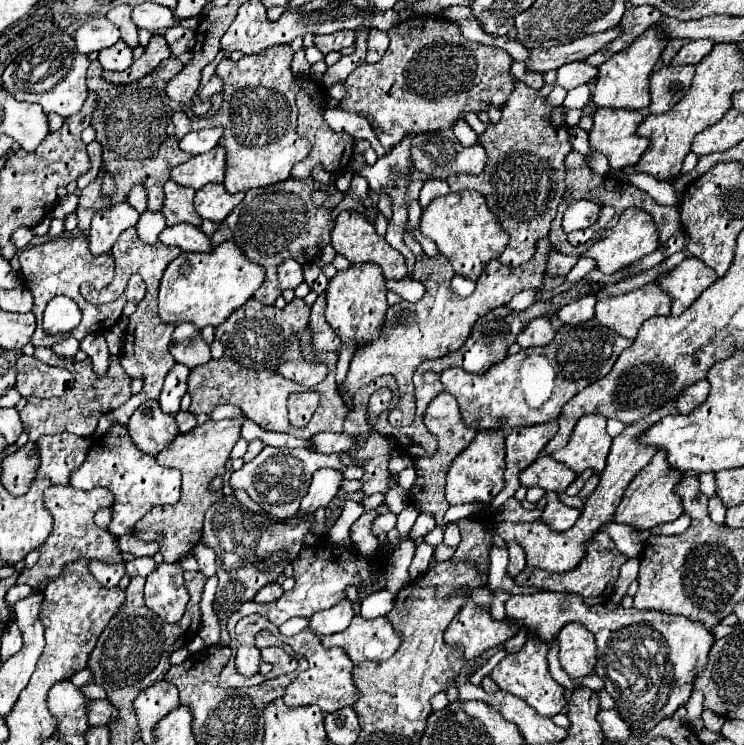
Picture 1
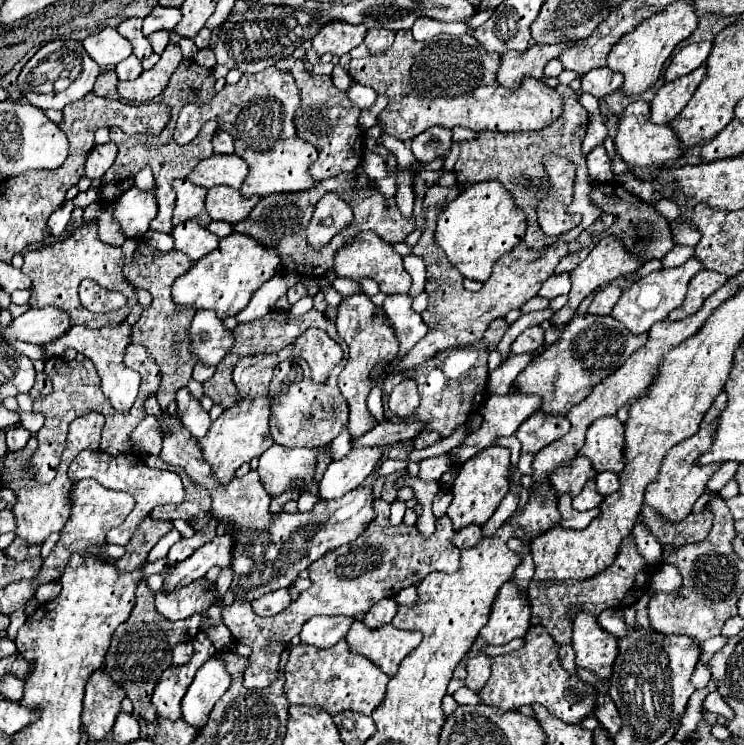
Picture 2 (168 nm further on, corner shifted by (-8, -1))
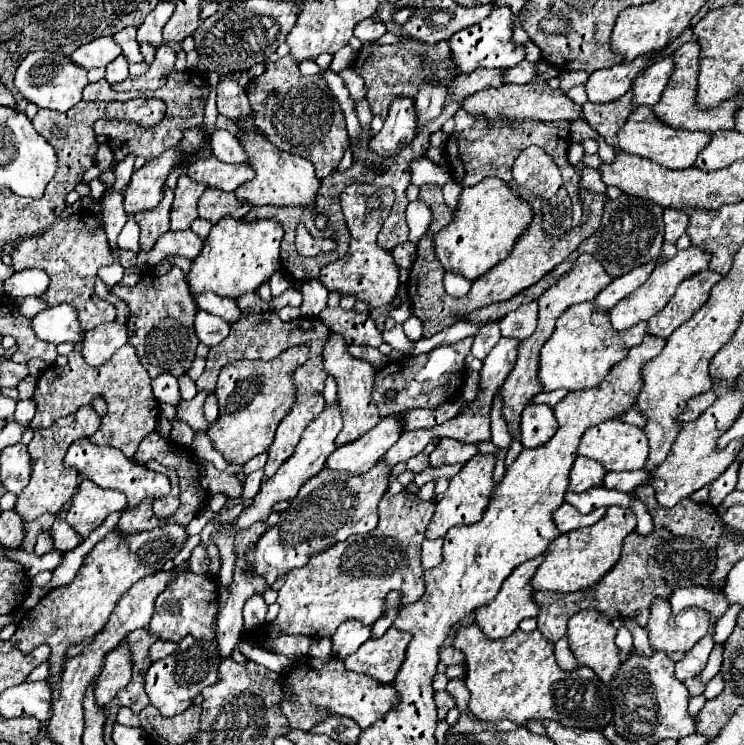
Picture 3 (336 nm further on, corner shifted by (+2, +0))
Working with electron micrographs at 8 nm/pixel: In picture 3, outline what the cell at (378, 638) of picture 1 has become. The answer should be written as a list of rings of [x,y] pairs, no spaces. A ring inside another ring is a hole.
[[[389,627],[383,637],[367,639],[353,655],[345,657],[345,669],[355,673],[367,673],[379,683],[393,683],[403,659],[411,635]]]

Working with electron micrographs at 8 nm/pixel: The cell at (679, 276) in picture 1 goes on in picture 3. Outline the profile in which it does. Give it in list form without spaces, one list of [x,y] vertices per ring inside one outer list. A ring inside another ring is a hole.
[[[707,269],[681,281],[677,285],[675,295],[669,299],[667,307],[661,309],[659,315],[653,315],[647,321],[649,333],[659,337],[669,337],[679,325],[691,319],[691,315],[709,299],[709,291],[719,279],[721,275]]]

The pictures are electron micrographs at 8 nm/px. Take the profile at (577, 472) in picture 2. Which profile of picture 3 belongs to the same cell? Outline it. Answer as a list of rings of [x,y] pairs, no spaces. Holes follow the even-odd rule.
[[[577,457],[571,467],[571,473],[569,473],[569,491],[581,493],[589,487],[599,487],[605,473],[607,471],[597,461]]]

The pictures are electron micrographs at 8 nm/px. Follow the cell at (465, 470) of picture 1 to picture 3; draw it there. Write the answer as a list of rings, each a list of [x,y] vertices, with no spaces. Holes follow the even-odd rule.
[[[477,453],[475,457],[471,457],[461,471],[449,481],[449,489],[443,493],[443,497],[437,501],[437,509],[435,515],[425,531],[427,539],[437,539],[437,537],[445,537],[445,533],[455,527],[455,525],[473,525],[477,523],[491,499],[493,493],[493,469],[495,469],[495,455],[481,455]]]

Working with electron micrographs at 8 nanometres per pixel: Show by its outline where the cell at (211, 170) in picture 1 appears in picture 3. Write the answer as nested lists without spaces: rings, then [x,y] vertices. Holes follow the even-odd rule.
[[[201,157],[187,167],[187,175],[203,185],[213,185],[221,191],[235,191],[241,183],[253,179],[249,165],[229,165],[217,157]]]

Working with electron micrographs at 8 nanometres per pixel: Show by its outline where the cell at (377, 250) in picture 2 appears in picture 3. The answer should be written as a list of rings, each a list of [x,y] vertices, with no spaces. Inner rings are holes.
[[[349,185],[347,191],[341,193],[341,208],[347,225],[351,229],[351,247],[347,255],[339,261],[331,261],[321,269],[319,281],[329,291],[341,291],[343,295],[353,293],[357,299],[369,303],[371,307],[387,305],[395,299],[397,287],[399,287],[399,269],[395,265],[395,259],[389,251],[381,249],[375,243],[375,237],[389,215],[393,205],[393,191],[389,187],[379,189],[373,185]]]

